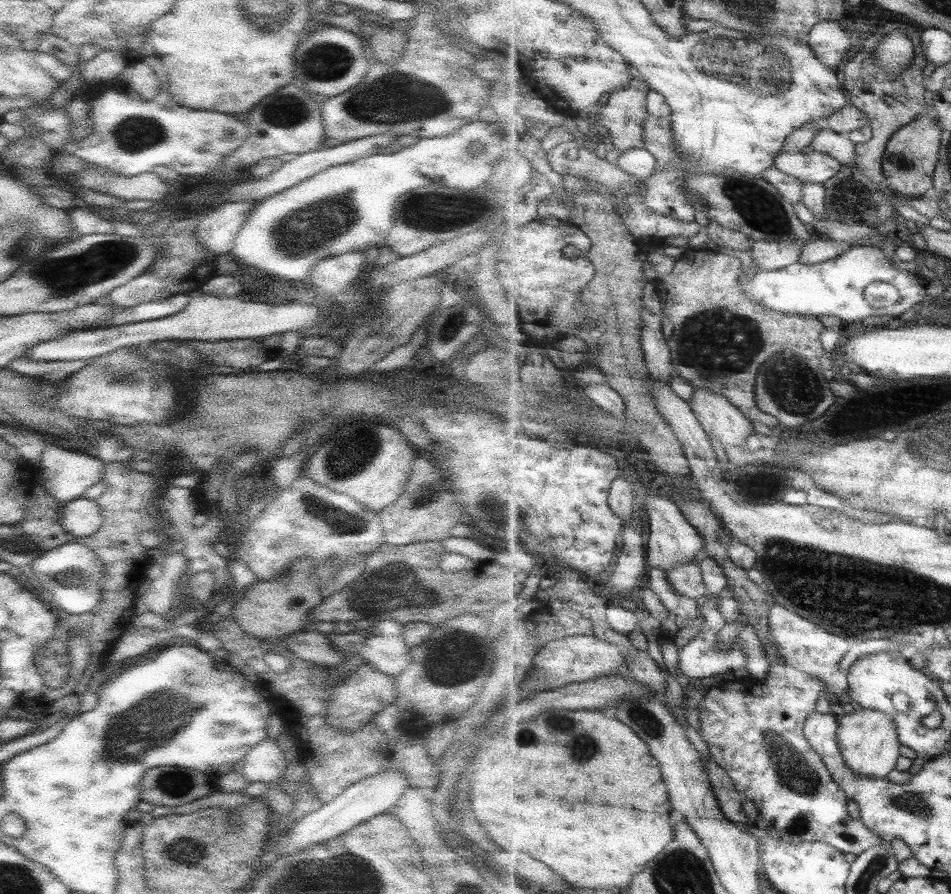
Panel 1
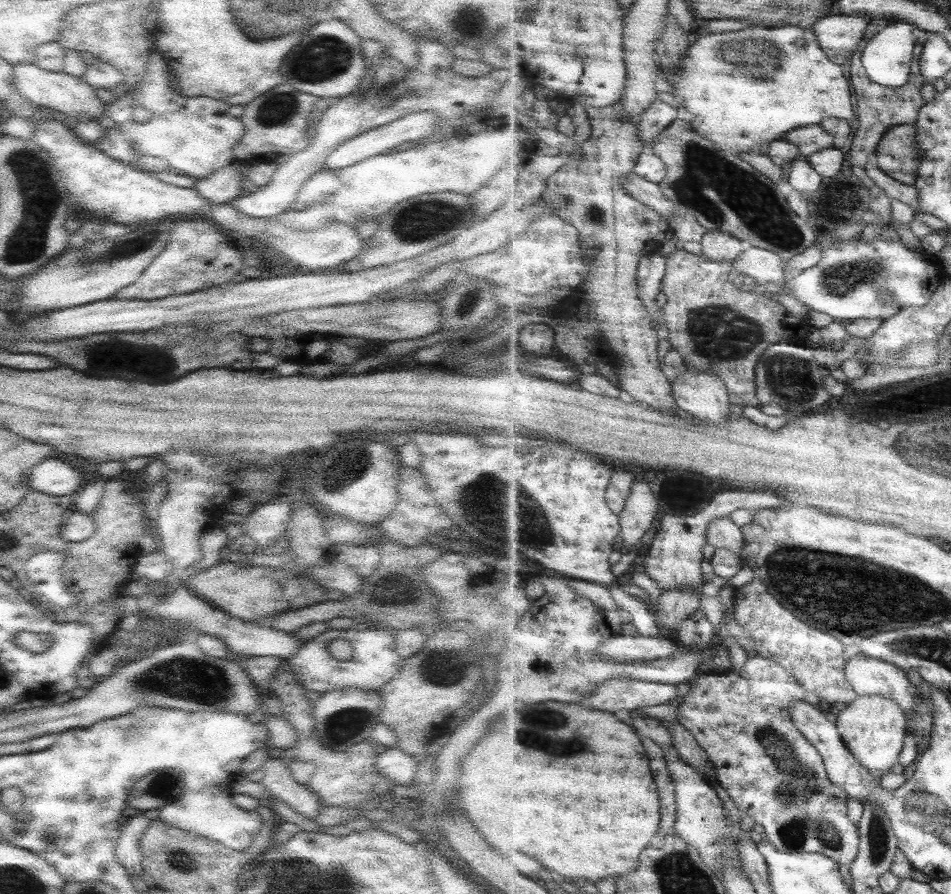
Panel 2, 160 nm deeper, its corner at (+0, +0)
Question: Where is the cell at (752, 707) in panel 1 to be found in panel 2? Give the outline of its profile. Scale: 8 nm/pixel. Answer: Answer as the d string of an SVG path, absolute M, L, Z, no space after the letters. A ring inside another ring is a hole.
M759 655L748 657L746 662L740 667L737 667L737 665L731 666L727 672L723 672L722 674L699 674L699 676L688 683L691 685L691 689L680 704L680 708L677 712L677 720L682 726L685 726L689 732L693 733L693 736L698 740L698 744L705 750L705 753L709 756L713 765L715 765L717 779L729 794L734 802L734 806L743 813L749 814L756 824L761 825L763 830L765 830L763 837L773 843L781 852L818 852L819 854L832 857L832 859L836 860L837 864L841 864L841 866L845 866L845 864L850 866L853 864L853 861L857 858L860 851L860 830L856 822L851 821L848 816L848 800L850 796L848 792L845 792L844 788L836 785L828 777L824 758L821 757L816 746L813 746L813 744L809 742L809 739L803 736L800 729L795 725L795 720L791 717L791 706L793 706L793 703L801 702L801 700L804 702L805 695L808 693L807 689L799 685L799 683L793 679L793 675L780 664L777 664L775 660L763 658Z

